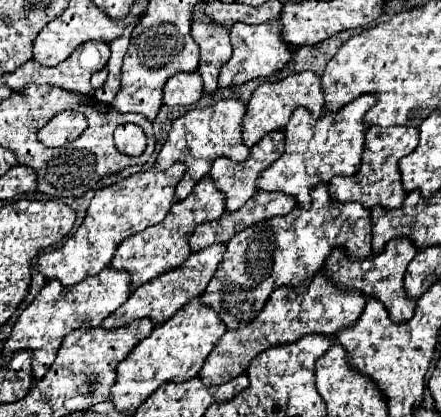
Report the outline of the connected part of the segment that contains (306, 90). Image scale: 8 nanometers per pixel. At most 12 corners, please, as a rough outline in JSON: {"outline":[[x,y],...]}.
{"outline":[[314,71],[266,81],[246,105],[244,145],[284,129],[296,107],[324,113]]}

